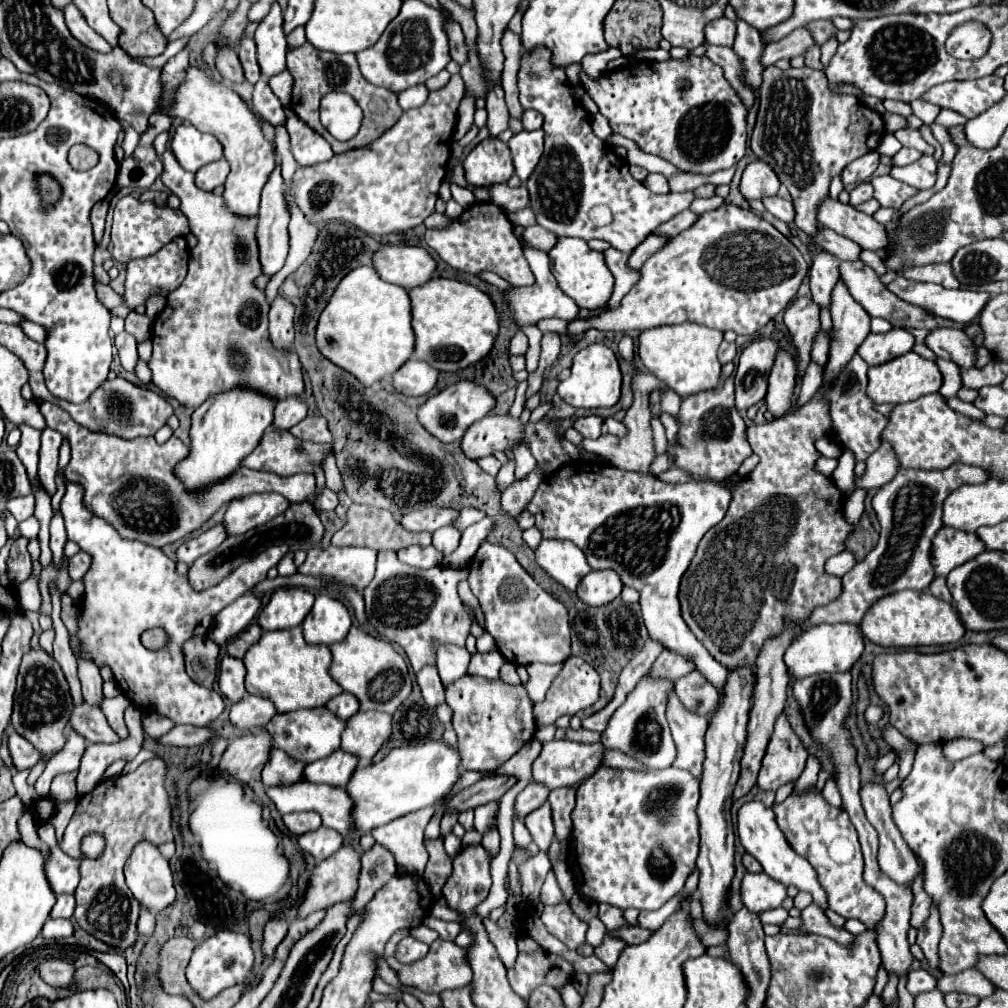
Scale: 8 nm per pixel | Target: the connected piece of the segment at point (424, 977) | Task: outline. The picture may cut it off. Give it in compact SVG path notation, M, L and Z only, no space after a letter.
M436 939L430 945L428 955L422 957L420 961L416 961L416 963L412 963L412 965L402 965L392 957L388 957L388 965L396 969L400 981L404 985L414 985L424 993L442 993L446 989L464 987L464 985L468 985L472 981L472 969L470 969L470 965L466 961L466 949L454 945L452 941L442 941L442 939Z

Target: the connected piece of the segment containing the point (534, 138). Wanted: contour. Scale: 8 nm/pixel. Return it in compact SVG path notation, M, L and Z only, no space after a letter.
M536 129L536 131L520 131L520 133L516 133L508 141L508 147L512 151L516 175L522 181L526 181L530 177L530 173L534 171L534 167L538 165L540 157L542 157L544 131L542 129Z

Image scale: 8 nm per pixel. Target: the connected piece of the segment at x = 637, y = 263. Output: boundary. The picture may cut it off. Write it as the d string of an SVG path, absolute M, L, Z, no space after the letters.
M652 235L652 237L644 239L644 241L630 253L630 257L628 257L628 267L630 267L630 269L640 269L642 263L644 263L650 255L654 255L660 247L664 247L666 241L668 241L666 237L658 237L658 235Z

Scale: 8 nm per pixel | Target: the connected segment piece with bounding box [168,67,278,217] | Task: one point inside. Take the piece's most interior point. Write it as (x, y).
(216, 109)

